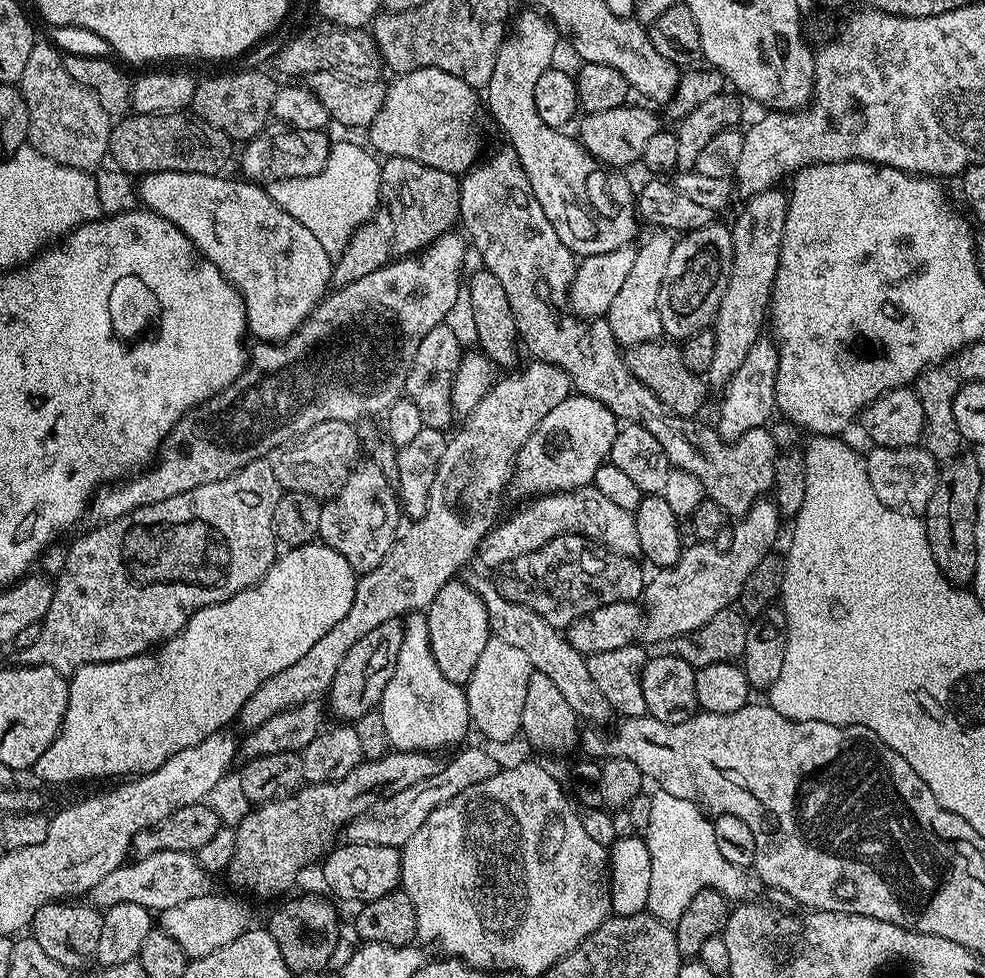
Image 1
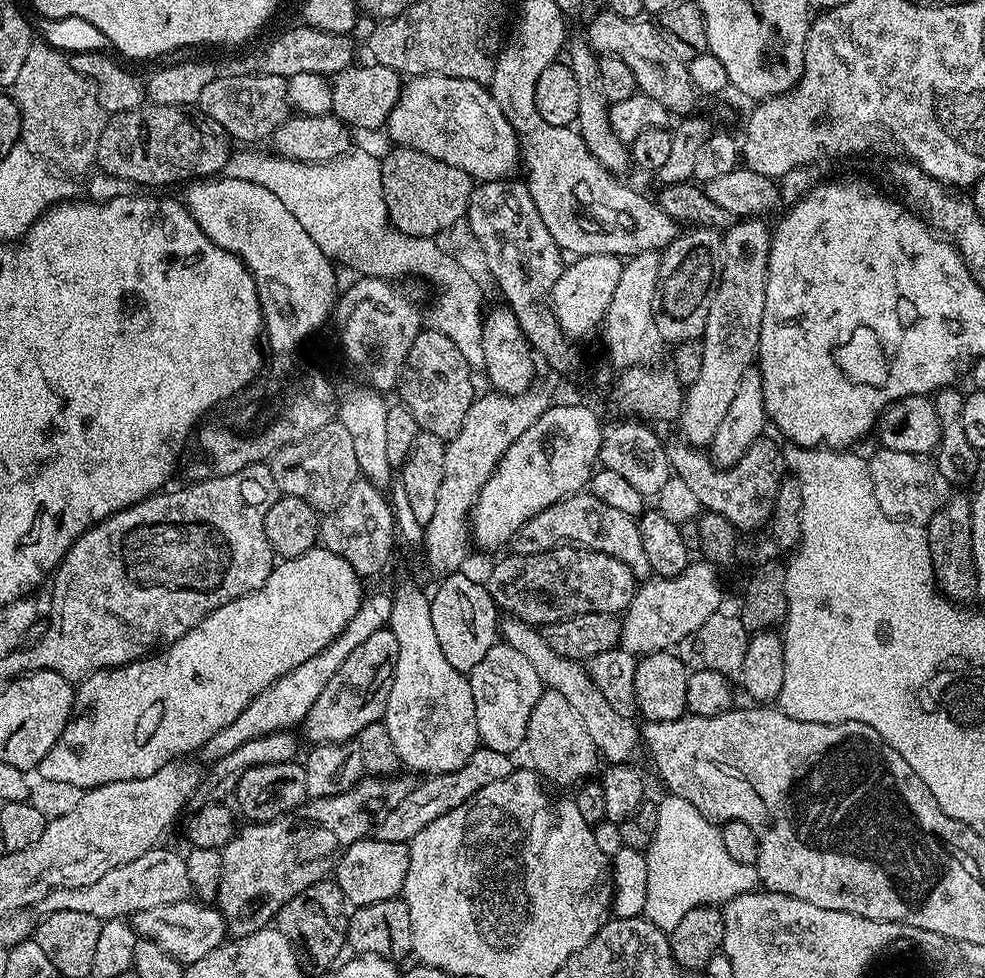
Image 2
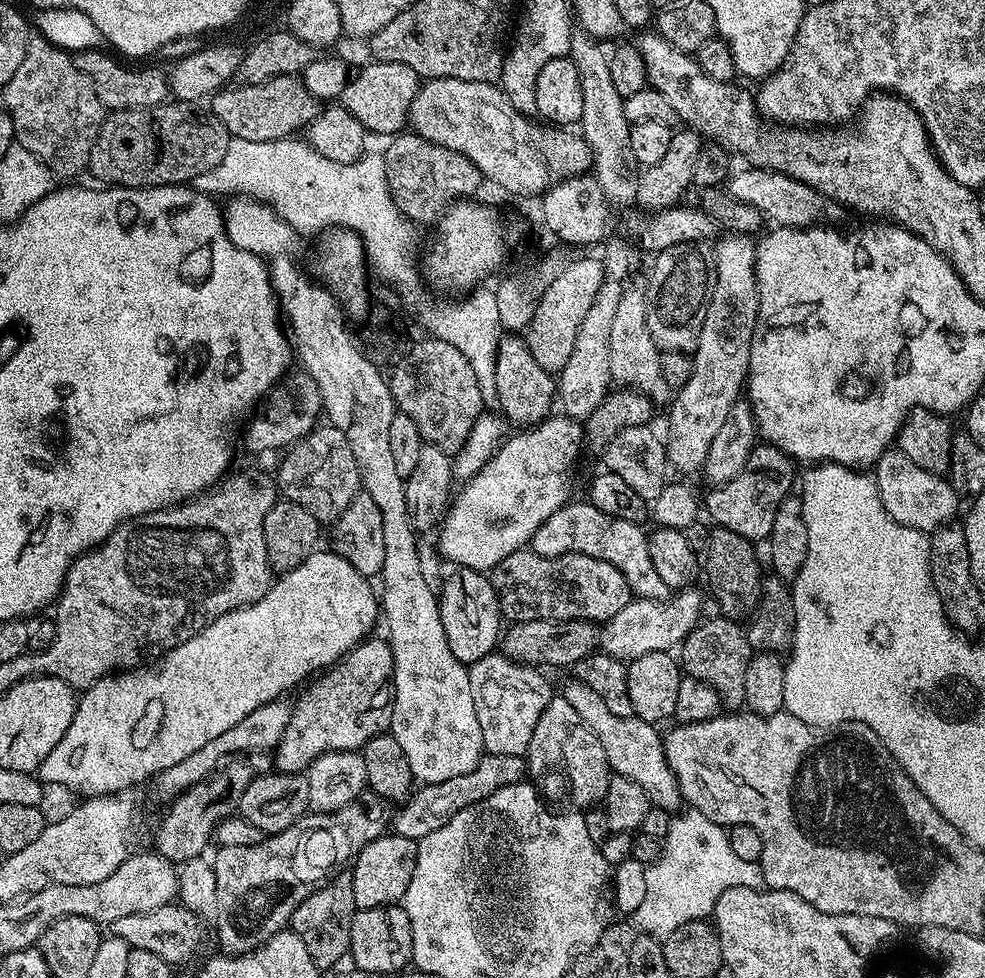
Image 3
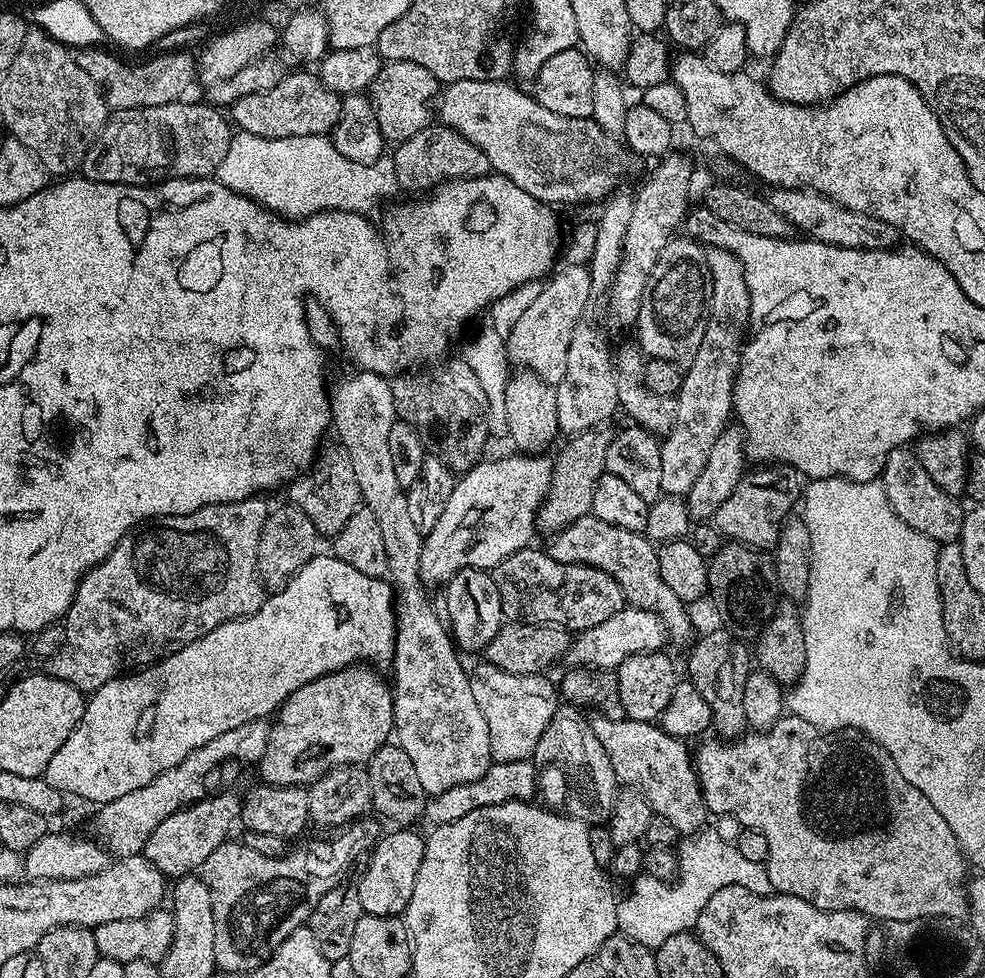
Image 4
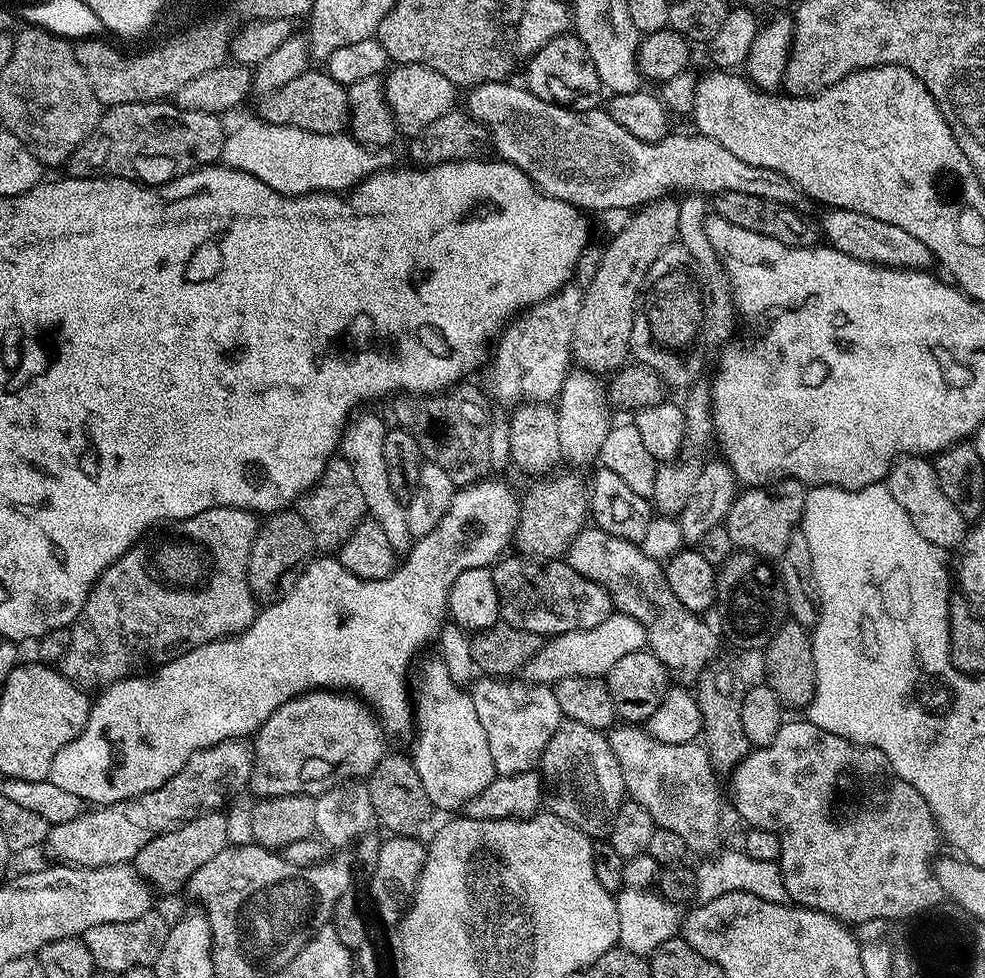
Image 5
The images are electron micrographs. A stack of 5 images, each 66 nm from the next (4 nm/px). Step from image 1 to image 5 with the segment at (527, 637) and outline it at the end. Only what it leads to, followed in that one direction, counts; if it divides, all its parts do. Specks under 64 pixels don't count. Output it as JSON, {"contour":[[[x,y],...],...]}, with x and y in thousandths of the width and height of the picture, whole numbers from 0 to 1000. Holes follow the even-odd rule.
{"contour":[[[650,742],[622,743],[616,749],[616,754],[619,759],[619,767],[623,767],[623,775],[627,775],[627,783],[631,787],[634,797],[634,808],[640,817],[648,820],[656,828],[656,832],[660,832],[660,836],[668,847],[684,849],[684,853],[688,853],[692,861],[696,861],[699,872],[726,872],[732,866],[730,865],[731,808],[727,804],[729,789],[719,773],[718,765],[707,759],[680,763],[680,759],[668,759]]]}

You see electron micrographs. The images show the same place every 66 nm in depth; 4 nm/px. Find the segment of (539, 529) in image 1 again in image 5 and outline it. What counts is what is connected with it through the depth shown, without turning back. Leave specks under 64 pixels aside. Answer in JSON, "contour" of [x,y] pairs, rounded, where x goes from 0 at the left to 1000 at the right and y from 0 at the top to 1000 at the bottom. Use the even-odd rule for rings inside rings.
{"contour":[[[594,538],[577,559],[575,575],[587,583],[587,587],[610,597],[619,607],[626,627],[642,630],[652,639],[658,653],[657,666],[663,667],[683,692],[695,691],[698,694],[695,696],[706,696],[711,687],[728,674],[732,654],[728,643],[723,643],[715,632],[688,616],[676,595],[671,574],[656,571],[649,556],[623,550],[623,546],[615,546],[610,540]]]}

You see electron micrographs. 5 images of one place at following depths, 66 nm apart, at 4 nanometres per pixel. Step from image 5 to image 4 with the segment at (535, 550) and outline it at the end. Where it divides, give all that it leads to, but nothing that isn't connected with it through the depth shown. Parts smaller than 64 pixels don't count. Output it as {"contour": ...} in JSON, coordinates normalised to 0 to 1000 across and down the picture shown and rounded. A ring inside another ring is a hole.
{"contour":[[[614,431],[594,442],[586,442],[581,450],[565,466],[562,466],[560,488],[556,498],[556,508],[544,528],[545,541],[550,545],[563,546],[575,538],[579,538],[587,530],[598,527],[603,513],[603,497],[607,489],[615,481],[615,460],[619,460],[619,452],[624,448],[626,439]]]}

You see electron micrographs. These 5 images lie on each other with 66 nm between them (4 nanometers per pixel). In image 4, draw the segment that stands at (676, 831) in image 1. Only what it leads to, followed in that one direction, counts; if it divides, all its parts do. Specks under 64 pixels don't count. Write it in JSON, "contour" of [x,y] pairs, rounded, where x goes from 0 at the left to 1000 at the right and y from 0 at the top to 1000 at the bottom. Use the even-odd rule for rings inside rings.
{"contour":[[[712,849],[689,860],[686,867],[689,892],[685,900],[675,902],[650,894],[641,901],[642,913],[625,925],[625,947],[632,956],[665,971],[676,963],[676,959],[706,950],[709,935],[717,930],[717,922],[721,922],[733,906],[757,906],[757,910],[771,916],[785,915],[786,909],[777,883],[756,878],[746,862],[719,850]]]}

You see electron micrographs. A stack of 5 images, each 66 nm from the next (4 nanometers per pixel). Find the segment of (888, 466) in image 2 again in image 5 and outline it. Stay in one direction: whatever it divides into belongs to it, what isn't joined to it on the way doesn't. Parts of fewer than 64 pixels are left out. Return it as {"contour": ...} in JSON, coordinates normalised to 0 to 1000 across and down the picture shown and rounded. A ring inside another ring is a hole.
{"contour":[[[929,464],[914,467],[902,482],[899,494],[904,505],[908,505],[908,513],[924,526],[924,534],[928,534],[932,546],[936,546],[940,554],[948,554],[948,558],[959,562],[974,561],[978,557],[983,548],[984,533],[980,532],[973,517],[956,505],[956,497],[950,488],[950,475],[945,469]]]}

